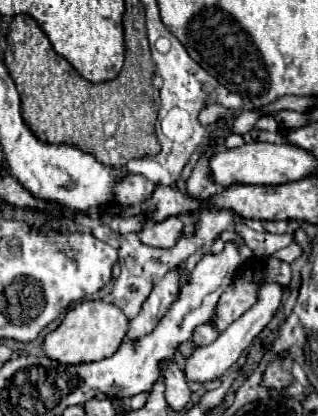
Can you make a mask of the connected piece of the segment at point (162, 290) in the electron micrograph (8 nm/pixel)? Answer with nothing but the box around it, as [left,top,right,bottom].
[123,270,179,342]

